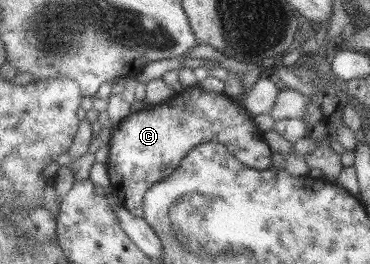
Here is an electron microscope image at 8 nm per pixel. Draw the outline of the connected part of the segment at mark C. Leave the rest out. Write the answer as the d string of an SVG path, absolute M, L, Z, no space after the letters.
M198 86L186 88L166 101L126 116L116 127L111 129L108 142L108 157L105 162L112 191L124 208L134 216L142 217L142 201L144 194L152 184L167 178L176 170L180 160L198 144L216 141L223 144L238 162L248 168L266 170L272 166L272 152L261 133L254 125L252 116L248 115L242 106L234 102L224 93L206 92Z

